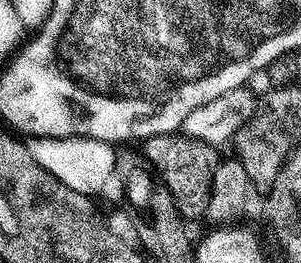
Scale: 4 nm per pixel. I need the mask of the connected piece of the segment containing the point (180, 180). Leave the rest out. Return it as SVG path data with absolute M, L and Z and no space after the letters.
M183 133L155 135L143 140L142 147L143 156L150 164L151 170L158 176L159 182L168 188L180 214L185 217L205 214L212 192L212 178L216 173L217 148L206 141L191 139Z

